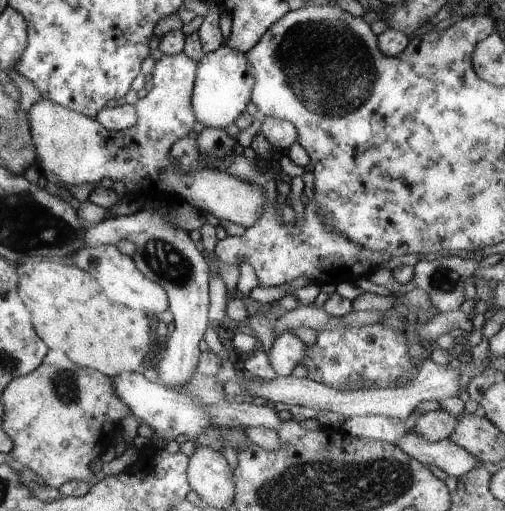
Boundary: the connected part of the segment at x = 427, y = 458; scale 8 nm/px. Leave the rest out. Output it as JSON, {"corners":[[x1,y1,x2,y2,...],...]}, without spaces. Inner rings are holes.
{"corners":[[414,429,400,438,400,450,425,466,436,466,447,475,460,478,481,464,480,458,454,444,450,438,437,442,426,442]]}

